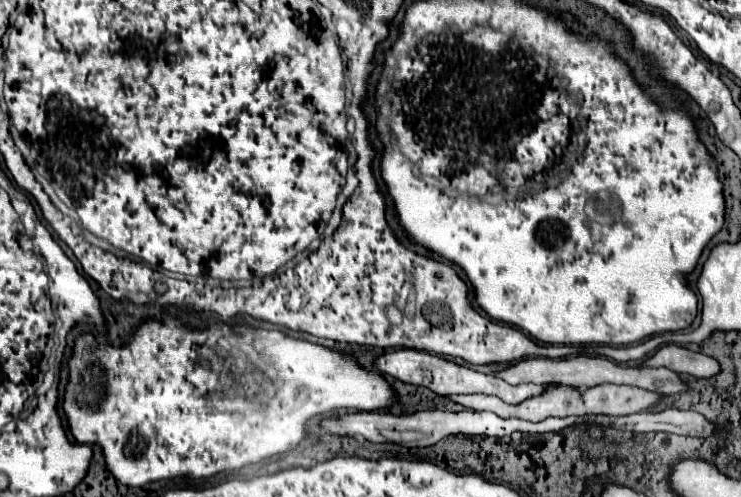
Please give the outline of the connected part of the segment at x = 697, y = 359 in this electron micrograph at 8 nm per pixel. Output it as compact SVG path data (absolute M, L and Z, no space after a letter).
M675 344L663 346L651 358L647 358L641 366L649 366L649 368L663 366L677 374L689 374L695 378L709 378L719 372L719 364L715 358L691 352L691 350L675 346Z

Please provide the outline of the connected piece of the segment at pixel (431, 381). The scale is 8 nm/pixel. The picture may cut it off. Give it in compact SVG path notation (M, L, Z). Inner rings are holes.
M395 350L395 352L385 352L375 360L375 370L385 374L385 376L393 376L397 380L401 380L403 384L413 384L413 386L425 386L431 392L445 396L445 394L491 394L501 398L507 404L519 404L535 394L541 394L545 390L545 386L535 386L535 384L517 384L511 386L491 374L483 374L465 366L459 366L451 360L439 358L435 354L429 352L419 352L419 350Z

